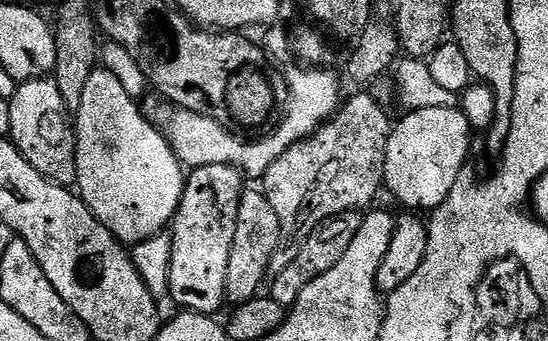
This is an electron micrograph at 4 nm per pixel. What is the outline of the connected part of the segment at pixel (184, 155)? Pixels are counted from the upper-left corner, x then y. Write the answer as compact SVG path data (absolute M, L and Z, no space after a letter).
M269 25L266 30L268 35L264 38L264 46L268 49L273 64L278 69L284 70L284 82L288 85L288 107L285 108L280 123L276 127L273 125L267 131L269 134L265 138L251 142L248 139L251 137L229 128L219 118L196 114L193 110L175 109L172 120L164 130L168 143L172 145L172 151L176 153L176 157L185 167L230 164L234 168L238 168L245 179L263 179L264 174L270 168L270 164L274 164L274 160L278 160L278 156L282 156L282 152L286 152L288 147L296 142L304 141L308 135L319 130L323 123L341 109L341 79L337 75L336 79L330 71L324 70L328 68L309 68L296 60L288 62L288 54L290 58L290 30L288 34L287 28L280 25Z

